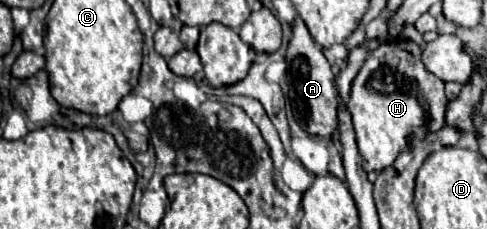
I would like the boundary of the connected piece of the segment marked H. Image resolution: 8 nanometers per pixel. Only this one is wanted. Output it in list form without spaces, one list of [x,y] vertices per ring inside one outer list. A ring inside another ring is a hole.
[[[396,38],[374,48],[358,70],[346,104],[364,170],[380,172],[390,166],[396,156],[408,148],[410,132],[418,138],[426,138],[428,132],[438,132],[444,126],[446,106],[444,82],[424,68],[416,42]]]

